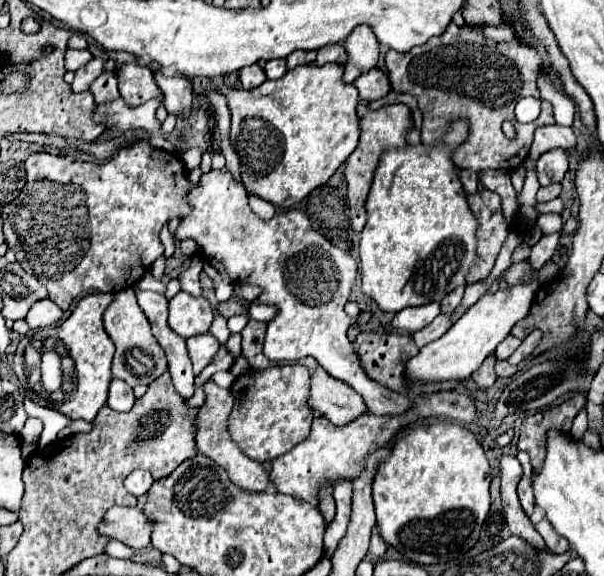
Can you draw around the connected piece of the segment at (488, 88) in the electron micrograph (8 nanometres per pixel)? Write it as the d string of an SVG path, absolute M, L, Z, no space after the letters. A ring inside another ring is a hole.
M454 23L448 29L432 37L420 47L406 53L388 51L386 67L390 85L396 91L406 91L418 99L418 109L422 111L422 143L436 145L446 133L454 117L470 119L470 137L454 151L454 163L460 169L486 171L502 169L514 171L528 157L530 141L534 131L542 125L552 125L552 105L542 101L542 113L534 123L522 125L514 117L514 107L522 97L540 97L536 77L542 67L542 55L530 47L522 37L514 37L508 43L496 43L496 51L486 51L486 37L478 27L458 27ZM512 121L518 137L514 141L506 139L502 133L502 123Z

